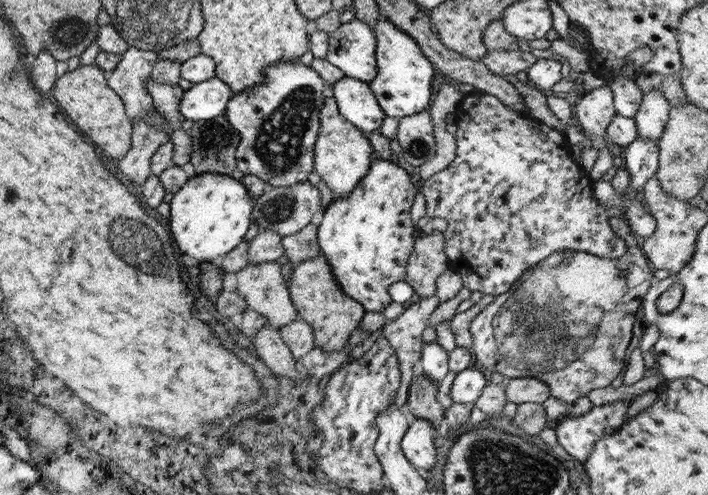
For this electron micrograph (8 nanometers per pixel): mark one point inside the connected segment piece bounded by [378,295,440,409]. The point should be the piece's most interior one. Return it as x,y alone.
403,333

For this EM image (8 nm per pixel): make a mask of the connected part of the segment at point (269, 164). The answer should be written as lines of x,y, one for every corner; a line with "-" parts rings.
299,59
283,60
283,62
275,62
275,64
271,64
271,66
267,66
267,68
264,69
264,79
262,80
262,83
258,84
257,87
251,87
250,91
247,90
232,95
232,97
227,101
224,117
227,119
227,123
235,129
240,137
240,141
238,142
236,151
234,152
235,166
239,172
242,172
244,175
257,176
257,178
260,178
265,184
267,184
267,188
286,187
291,186
291,184
307,181
307,175
313,168
312,162
314,159
314,142
316,141
319,129
318,114
325,99
323,97
323,92
321,91
323,84
324,80
309,66
301,64

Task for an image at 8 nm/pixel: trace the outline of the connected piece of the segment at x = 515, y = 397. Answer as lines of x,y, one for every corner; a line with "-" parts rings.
535,377
508,378
504,382
506,402
539,403
550,396
548,386

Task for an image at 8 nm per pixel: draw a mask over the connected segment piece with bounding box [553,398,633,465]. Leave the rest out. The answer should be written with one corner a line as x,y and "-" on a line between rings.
632,398
595,406
576,417
565,416
553,424
559,446
579,465
594,448
596,440
613,434
624,422

